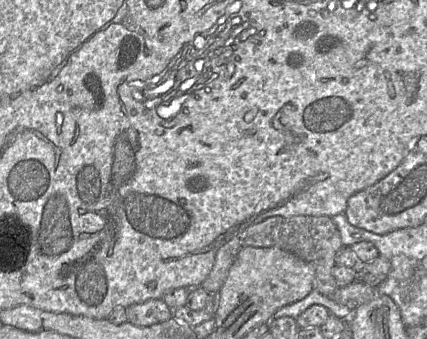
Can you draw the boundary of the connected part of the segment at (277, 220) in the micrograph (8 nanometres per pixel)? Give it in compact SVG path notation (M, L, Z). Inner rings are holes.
M309 215L273 216L248 226L218 249L214 265L201 287L209 293L218 292L223 286L238 253L245 247L278 247L304 259L314 269L315 288L327 298L333 300L333 295L338 286L332 275L332 269L335 266L335 255L343 245L340 232L331 217Z

